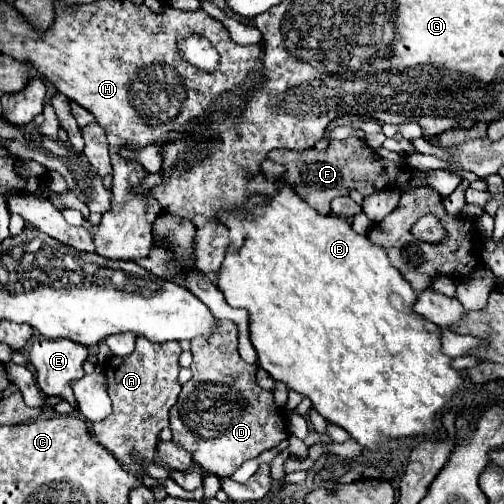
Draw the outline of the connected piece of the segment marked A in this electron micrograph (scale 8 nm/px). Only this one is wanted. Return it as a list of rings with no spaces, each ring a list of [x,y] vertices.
[[[140,337],[136,339],[136,349],[128,357],[110,357],[104,363],[104,373],[106,373],[106,385],[108,385],[108,395],[112,399],[114,411],[108,415],[104,421],[98,421],[92,425],[92,433],[98,439],[102,447],[106,447],[126,469],[134,469],[138,461],[134,459],[134,453],[142,461],[154,461],[156,457],[156,445],[158,445],[158,435],[164,427],[168,427],[168,411],[174,407],[180,395],[180,383],[178,383],[178,357],[182,349],[178,343],[150,343],[148,339]]]

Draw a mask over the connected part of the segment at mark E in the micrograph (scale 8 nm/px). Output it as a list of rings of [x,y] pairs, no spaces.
[[[36,337],[28,357],[36,369],[38,387],[46,395],[62,395],[66,401],[76,405],[70,381],[84,375],[82,363],[88,359],[88,347],[66,339]]]

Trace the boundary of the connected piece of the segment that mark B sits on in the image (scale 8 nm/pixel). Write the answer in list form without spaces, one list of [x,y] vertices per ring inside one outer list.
[[[276,183],[278,185],[278,195],[274,199],[252,195],[248,201],[248,209],[232,211],[232,213],[222,213],[220,221],[224,225],[240,225],[242,235],[244,235],[244,247],[240,251],[230,251],[226,253],[226,259],[220,267],[218,273],[218,287],[226,297],[226,303],[230,307],[240,307],[250,313],[250,339],[252,345],[258,353],[258,363],[264,367],[274,379],[284,381],[288,389],[308,397],[314,405],[314,409],[330,423],[346,429],[352,439],[356,439],[364,449],[370,453],[378,453],[380,447],[390,441],[390,439],[404,439],[404,437],[418,437],[418,435],[440,435],[440,429],[436,425],[438,415],[442,415],[448,407],[446,403],[452,403],[454,393],[460,391],[464,385],[464,377],[460,371],[452,369],[452,357],[442,353],[442,329],[418,313],[414,313],[412,305],[418,297],[418,293],[412,289],[412,285],[398,275],[394,265],[390,265],[390,259],[386,257],[386,249],[380,249],[380,245],[370,243],[364,235],[358,235],[352,231],[350,223],[334,217],[334,215],[320,215],[316,209],[306,205],[290,185],[286,183]]]

